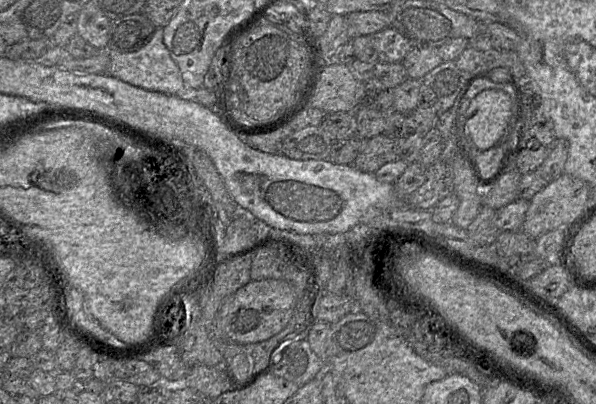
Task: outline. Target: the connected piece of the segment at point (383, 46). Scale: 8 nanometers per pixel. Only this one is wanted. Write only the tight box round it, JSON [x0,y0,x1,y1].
[372,26,412,63]

